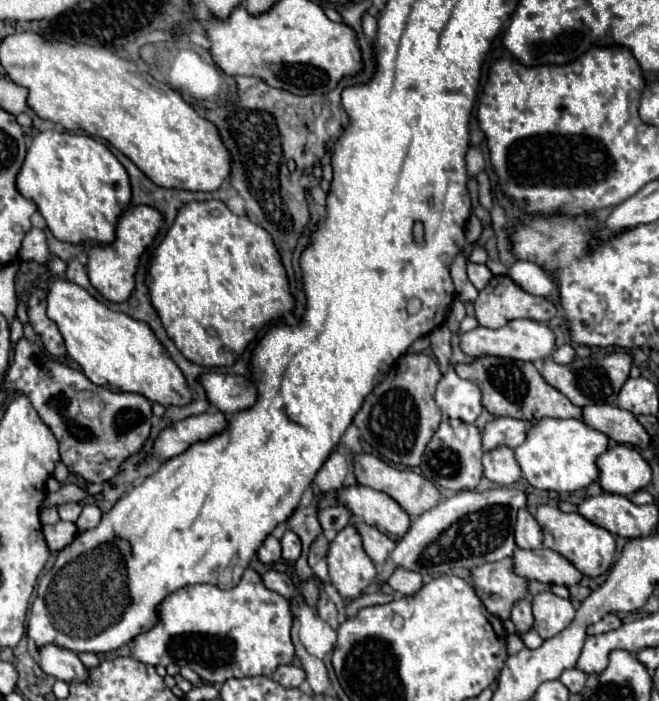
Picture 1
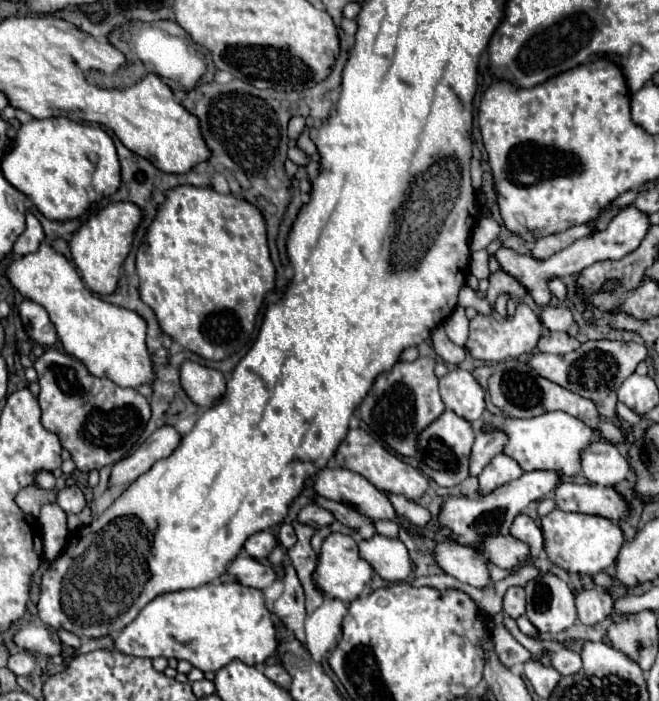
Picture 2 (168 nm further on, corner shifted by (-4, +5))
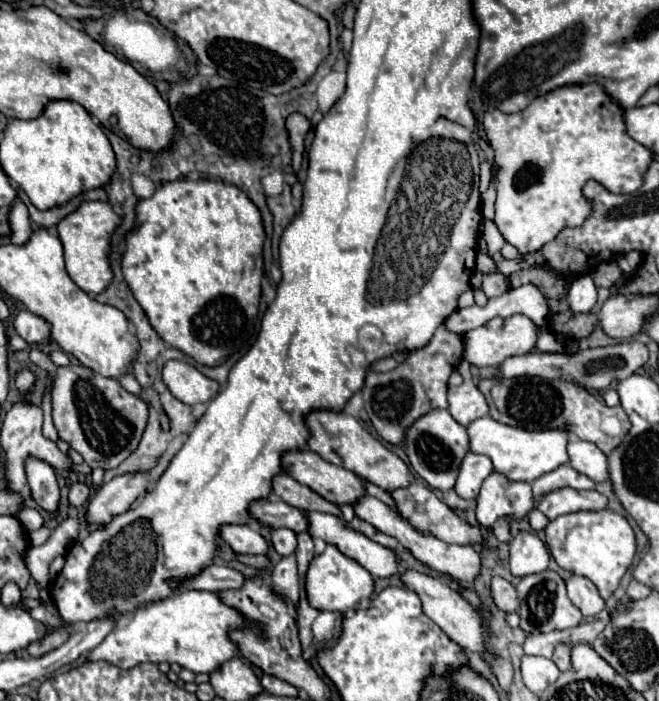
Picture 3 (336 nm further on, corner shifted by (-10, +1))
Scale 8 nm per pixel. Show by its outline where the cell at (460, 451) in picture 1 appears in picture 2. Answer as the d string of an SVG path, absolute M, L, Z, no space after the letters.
M444 410L422 434L418 434L418 446L416 446L416 460L420 466L420 472L426 478L432 478L438 486L456 486L462 480L468 478L468 460L470 460L470 448L474 444L474 430L470 422L456 416L452 410Z

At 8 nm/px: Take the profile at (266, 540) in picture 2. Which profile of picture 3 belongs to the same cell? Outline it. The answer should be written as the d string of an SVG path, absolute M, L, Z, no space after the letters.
M222 526L220 528L220 538L228 542L234 552L238 554L266 554L268 552L268 542L266 538L256 532L252 526Z

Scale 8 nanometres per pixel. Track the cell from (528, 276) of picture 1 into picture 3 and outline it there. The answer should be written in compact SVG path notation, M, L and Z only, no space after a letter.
M578 274L570 282L568 306L572 312L590 312L596 304L596 286L588 274Z

